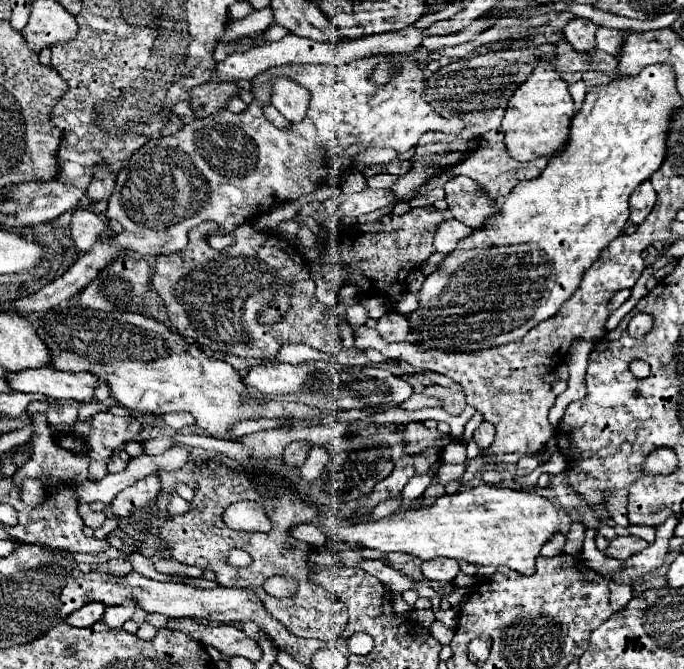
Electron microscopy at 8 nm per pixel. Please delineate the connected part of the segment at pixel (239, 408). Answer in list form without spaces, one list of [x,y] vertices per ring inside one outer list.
[[[57,305],[43,313],[35,323],[35,331],[41,341],[51,351],[51,367],[59,371],[87,371],[105,381],[111,389],[111,397],[131,411],[143,415],[165,415],[165,413],[181,413],[187,411],[197,419],[197,425],[205,429],[213,437],[235,439],[229,429],[245,419],[259,417],[297,417],[297,419],[317,419],[321,409],[311,409],[303,403],[295,401],[257,401],[249,399],[247,387],[243,385],[239,373],[225,361],[205,355],[197,345],[181,341],[167,325],[145,317],[137,311],[93,311],[89,307],[79,305]]]

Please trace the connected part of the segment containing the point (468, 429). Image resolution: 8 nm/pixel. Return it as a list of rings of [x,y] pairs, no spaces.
[[[476,411],[464,428],[464,432],[460,439],[463,444],[466,444],[469,440],[473,438],[473,433],[475,429],[482,423],[483,420],[484,419],[481,412]]]

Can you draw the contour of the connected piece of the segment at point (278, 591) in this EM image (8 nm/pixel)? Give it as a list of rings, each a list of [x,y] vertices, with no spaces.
[[[271,577],[265,581],[263,589],[271,597],[291,597],[291,595],[295,595],[297,581],[291,577]]]

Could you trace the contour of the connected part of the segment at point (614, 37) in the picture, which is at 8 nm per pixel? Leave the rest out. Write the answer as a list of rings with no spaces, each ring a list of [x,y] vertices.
[[[599,27],[595,36],[595,44],[598,49],[617,57],[621,53],[621,47],[625,43],[625,37],[631,31],[621,31],[621,29],[609,29],[609,27]]]

